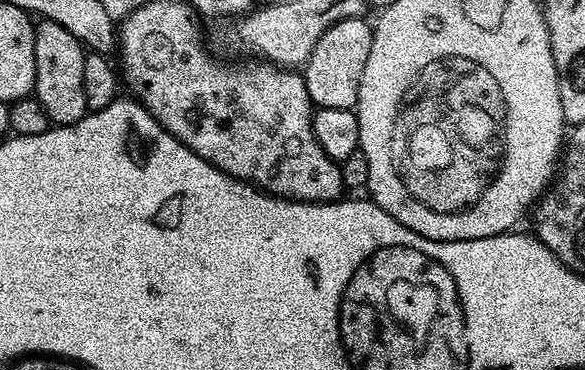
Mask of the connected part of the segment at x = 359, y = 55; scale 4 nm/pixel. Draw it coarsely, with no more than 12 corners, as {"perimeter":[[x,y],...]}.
{"perimeter":[[340,20],[316,40],[304,77],[318,108],[354,110],[374,27]]}

